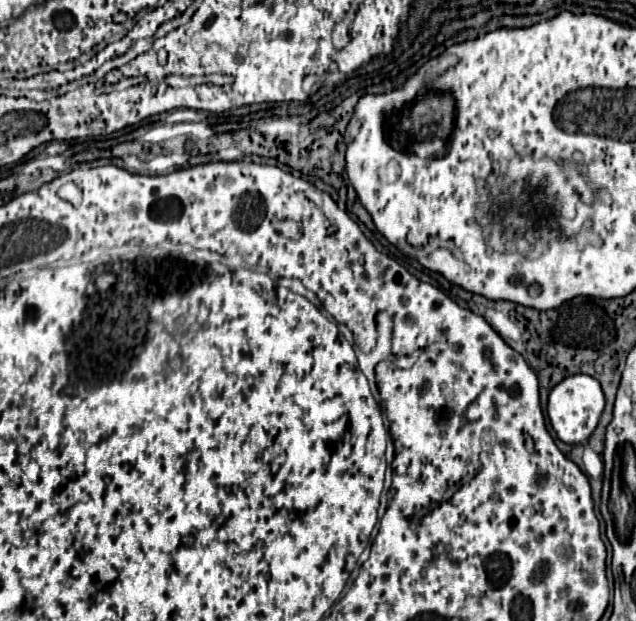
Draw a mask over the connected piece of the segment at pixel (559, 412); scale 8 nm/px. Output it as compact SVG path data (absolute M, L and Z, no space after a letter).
M574 374L564 378L562 382L558 382L548 398L548 418L550 424L554 428L554 432L558 434L558 438L566 444L576 444L576 442L584 442L586 438L590 438L590 434L594 432L600 414L604 410L604 392L602 386L596 378L588 376L588 374Z

